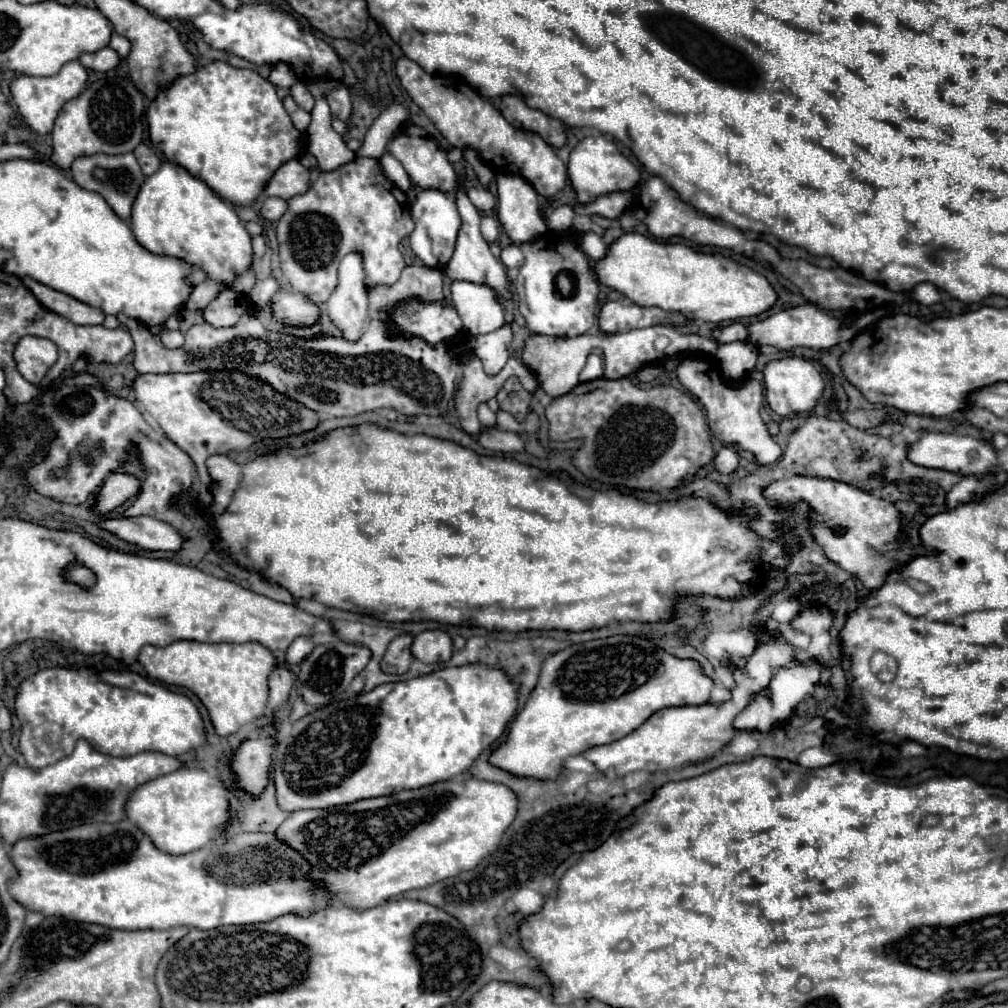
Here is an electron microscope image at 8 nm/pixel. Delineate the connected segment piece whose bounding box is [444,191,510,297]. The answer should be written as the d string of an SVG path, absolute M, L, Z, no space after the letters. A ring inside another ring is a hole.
M458 191L456 195L456 205L458 205L458 213L462 219L462 227L458 231L458 243L454 249L454 255L450 259L450 263L446 265L444 271L444 283L448 287L454 280L472 281L472 283L486 283L490 285L496 293L510 297L510 283L506 279L506 269L502 263L498 263L494 259L494 255L490 253L488 243L484 241L482 233L480 233L480 213L476 211L476 207L470 203L468 195L464 191Z

